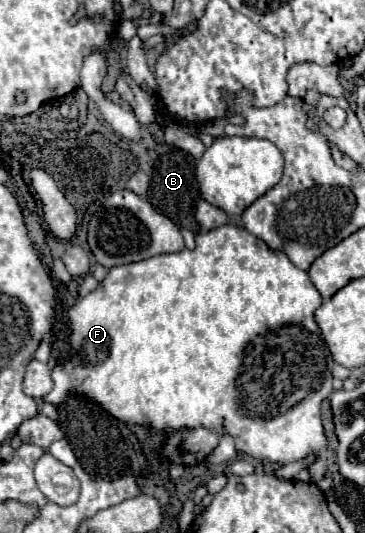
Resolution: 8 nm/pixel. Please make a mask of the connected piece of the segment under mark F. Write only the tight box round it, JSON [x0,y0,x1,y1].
[43,224,333,464]

